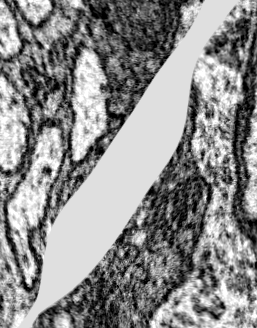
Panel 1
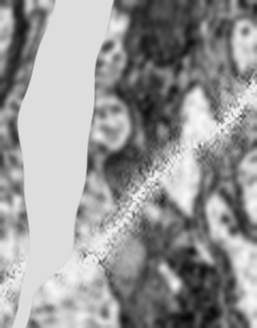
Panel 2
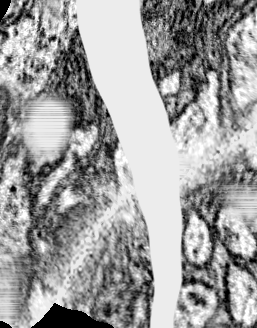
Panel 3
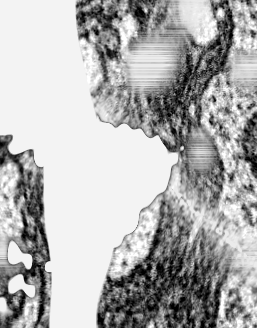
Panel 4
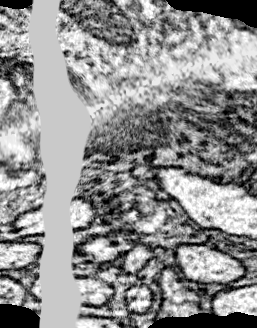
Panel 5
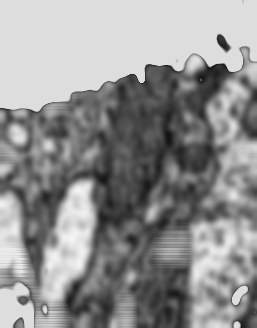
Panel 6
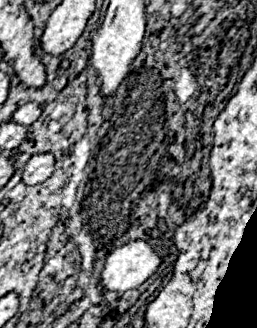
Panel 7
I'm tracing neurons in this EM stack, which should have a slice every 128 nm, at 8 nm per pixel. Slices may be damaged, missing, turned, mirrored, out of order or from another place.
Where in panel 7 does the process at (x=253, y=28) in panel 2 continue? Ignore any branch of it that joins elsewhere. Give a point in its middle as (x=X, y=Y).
(x=40, y=167)

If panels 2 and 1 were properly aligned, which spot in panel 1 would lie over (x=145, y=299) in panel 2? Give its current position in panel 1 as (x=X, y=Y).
(x=136, y=309)

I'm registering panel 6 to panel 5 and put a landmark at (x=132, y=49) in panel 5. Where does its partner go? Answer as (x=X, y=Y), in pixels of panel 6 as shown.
(x=232, y=155)

